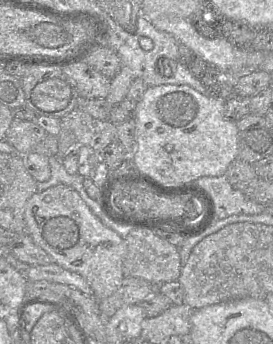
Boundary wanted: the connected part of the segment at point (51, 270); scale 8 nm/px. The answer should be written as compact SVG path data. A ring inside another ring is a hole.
M55 263L44 266L30 266L25 275L28 282L49 281L73 287L87 296L93 296L93 290L79 274L63 269Z

